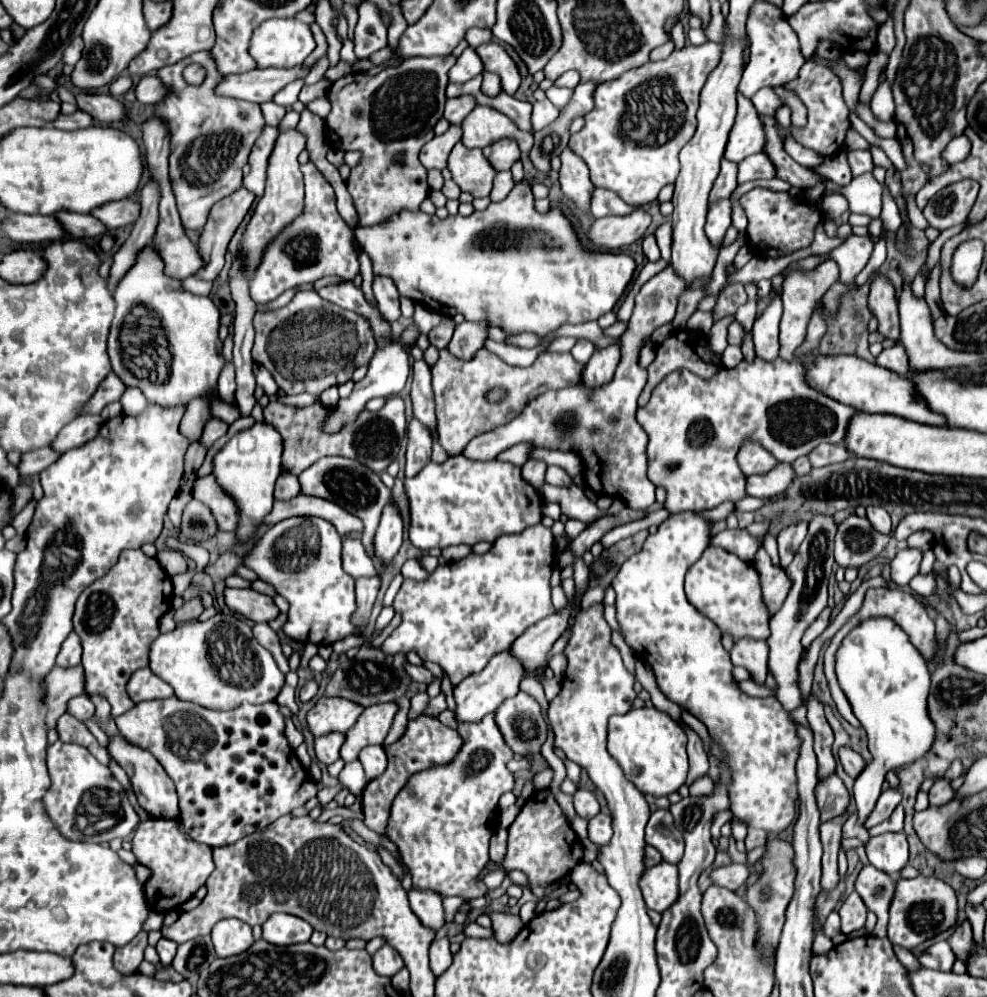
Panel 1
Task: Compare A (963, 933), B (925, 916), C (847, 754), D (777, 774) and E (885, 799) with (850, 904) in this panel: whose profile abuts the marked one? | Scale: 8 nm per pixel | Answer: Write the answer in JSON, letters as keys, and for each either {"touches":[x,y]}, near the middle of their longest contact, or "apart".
{"A":"apart","B":"apart","C":"apart","D":"apart","E":"apart"}

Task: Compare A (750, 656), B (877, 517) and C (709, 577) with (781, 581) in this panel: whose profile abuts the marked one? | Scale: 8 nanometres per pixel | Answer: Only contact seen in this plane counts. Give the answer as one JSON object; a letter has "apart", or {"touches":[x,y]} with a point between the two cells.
{"A":"apart","B":"apart","C":{"touches":[760,589]}}

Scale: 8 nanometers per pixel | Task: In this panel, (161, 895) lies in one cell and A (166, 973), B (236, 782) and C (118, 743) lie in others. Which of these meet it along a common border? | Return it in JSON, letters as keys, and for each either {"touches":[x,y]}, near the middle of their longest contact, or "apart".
{"A":"apart","B":{"touches":[193,839]},"C":{"touches":[162,818]}}

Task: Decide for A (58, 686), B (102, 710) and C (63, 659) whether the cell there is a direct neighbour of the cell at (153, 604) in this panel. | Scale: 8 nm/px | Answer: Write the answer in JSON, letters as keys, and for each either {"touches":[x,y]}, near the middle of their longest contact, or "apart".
{"A":{"touches":[84,677]},"B":{"touches":[105,698]},"C":{"touches":[80,643]}}

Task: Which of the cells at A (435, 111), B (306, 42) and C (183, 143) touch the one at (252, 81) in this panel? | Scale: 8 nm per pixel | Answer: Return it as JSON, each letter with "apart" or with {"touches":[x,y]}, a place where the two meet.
{"A":"apart","B":{"touches":[279,68]},"C":{"touches":[234,96]}}

